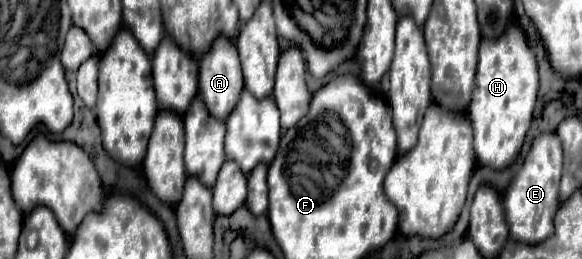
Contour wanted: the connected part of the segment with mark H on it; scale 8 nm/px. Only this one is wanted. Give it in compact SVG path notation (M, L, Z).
M509 26L497 40L481 40L477 84L467 110L467 118L473 124L475 156L479 166L503 170L513 164L533 120L537 80L537 62L519 26Z

